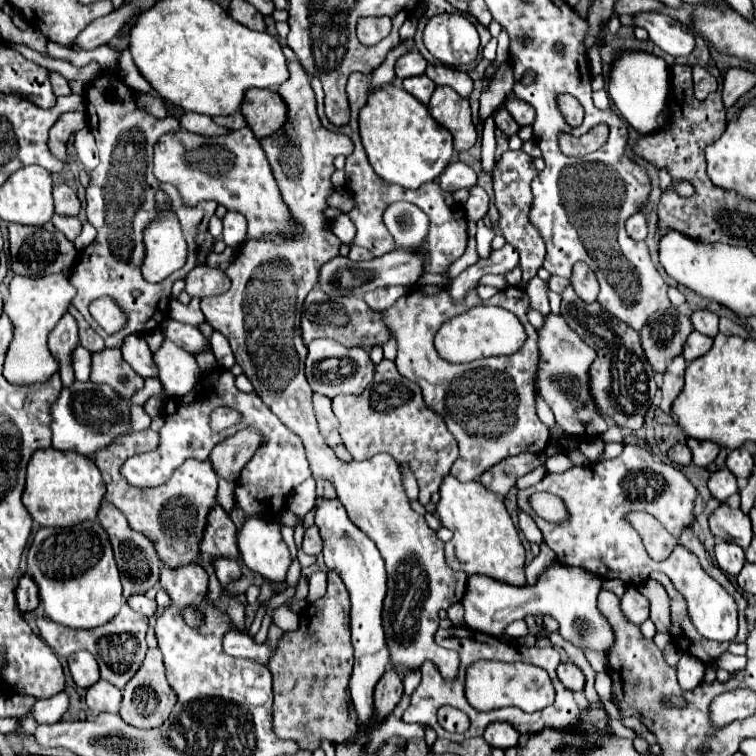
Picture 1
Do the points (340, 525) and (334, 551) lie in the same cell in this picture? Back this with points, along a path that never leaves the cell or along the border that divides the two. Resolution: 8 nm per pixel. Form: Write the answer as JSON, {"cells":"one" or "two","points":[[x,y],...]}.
{"cells":"one","points":[[335,543]]}

